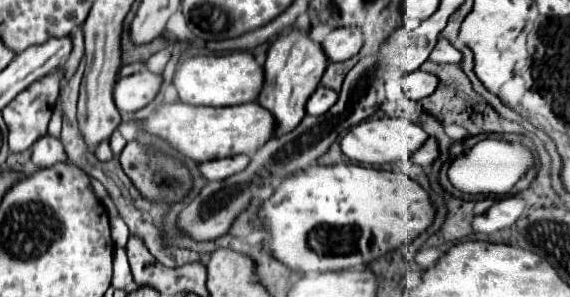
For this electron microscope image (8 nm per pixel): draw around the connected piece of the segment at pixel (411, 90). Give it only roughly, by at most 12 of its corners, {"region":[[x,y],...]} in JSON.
{"region":[[423,70],[403,76],[403,92],[411,100],[433,94],[435,74]]}

